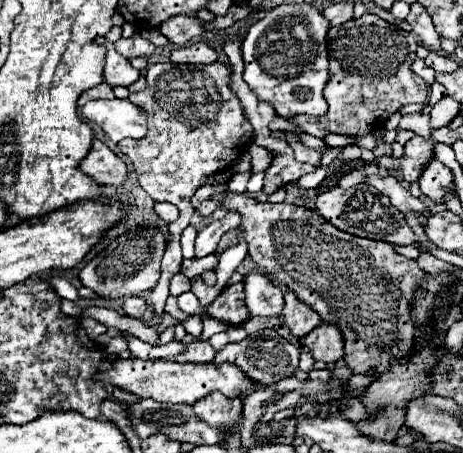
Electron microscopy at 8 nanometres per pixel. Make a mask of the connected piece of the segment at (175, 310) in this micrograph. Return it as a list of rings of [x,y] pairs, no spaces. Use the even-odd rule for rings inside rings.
[[[170,295],[166,300],[166,303],[164,306],[164,312],[170,314],[179,323],[182,323],[189,317],[189,315],[187,315],[186,313],[184,313],[178,308],[177,298],[172,295]]]

